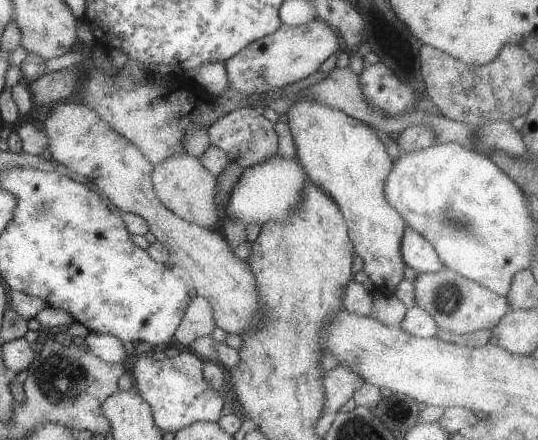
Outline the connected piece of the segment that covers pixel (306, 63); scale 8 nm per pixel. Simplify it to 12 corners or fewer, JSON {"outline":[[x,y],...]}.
{"outline":[[324,22],[288,26],[223,64],[229,88],[260,95],[338,51]]}

